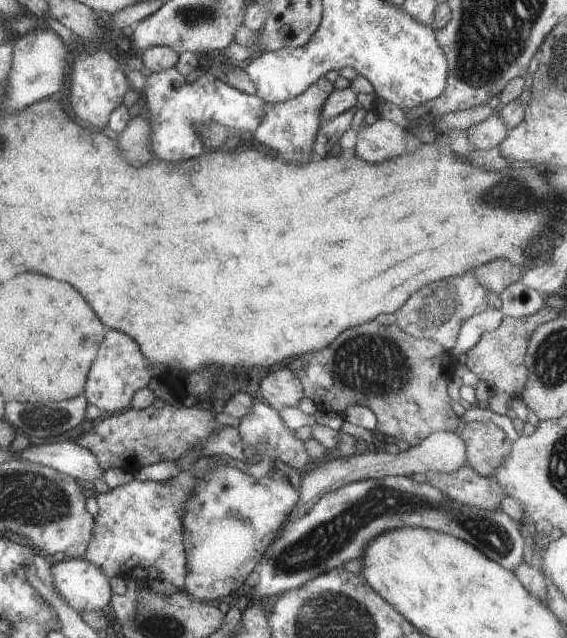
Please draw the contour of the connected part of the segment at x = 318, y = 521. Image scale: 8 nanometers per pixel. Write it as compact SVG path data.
M387 475L379 478L368 478L358 480L341 488L328 492L310 508L310 511L302 517L287 523L283 528L283 534L274 542L274 545L267 550L267 556L263 556L261 570L259 570L259 582L252 587L252 594L258 596L260 601L277 599L280 594L288 590L300 587L310 581L318 574L343 567L347 560L360 558L370 542L385 531L407 527L425 527L431 530L443 531L445 534L453 535L458 539L471 543L478 547L489 558L506 567L507 570L516 571L523 561L523 550L527 538L523 537L517 521L501 510L485 510L476 506L452 499L439 487L429 482L419 483L409 475Z

